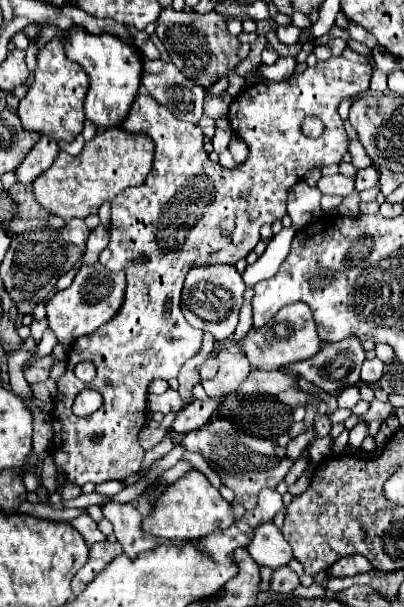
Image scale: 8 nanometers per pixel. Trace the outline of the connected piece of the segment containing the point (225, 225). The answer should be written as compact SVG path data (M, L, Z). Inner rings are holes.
M333 56L333 58L329 58L329 60L317 62L313 68L307 68L303 74L293 74L289 80L281 80L281 82L261 80L261 82L255 84L253 88L247 88L247 90L245 90L239 98L235 98L235 100L231 102L231 106L229 106L229 124L231 124L233 132L235 132L239 138L243 138L245 144L249 146L249 156L247 156L247 160L245 160L243 164L235 166L233 170L227 170L227 168L223 168L221 164L215 164L215 162L211 162L211 160L207 158L205 148L203 148L203 132L201 132L199 126L189 124L189 122L183 122L183 120L177 120L163 104L159 104L157 100L153 100L153 96L149 96L149 94L139 94L139 96L137 96L137 100L133 102L133 106L131 106L131 110L129 110L125 122L123 122L123 128L125 128L127 132L141 130L143 134L149 134L149 136L153 138L153 142L155 142L155 162L153 162L153 170L151 170L149 178L147 178L141 186L137 186L137 188L127 188L127 190L123 190L121 194L117 194L117 196L111 200L111 226L109 226L109 230L111 230L111 242L109 242L109 250L113 252L113 256L111 256L111 260L105 264L107 270L123 270L123 272L125 272L125 280L127 280L125 300L123 300L123 306L119 308L117 316L113 316L107 324L103 324L103 326L97 328L93 334L89 334L89 336L77 340L77 342L71 346L71 352L69 352L69 358L67 358L67 372L65 372L65 376L57 382L57 396L55 396L55 406L53 406L53 414L51 414L51 422L53 422L53 448L55 448L53 460L57 462L59 470L67 476L69 482L73 482L73 484L77 484L77 486L83 486L83 484L87 484L87 482L103 484L103 482L107 482L107 480L125 480L125 478L129 478L129 476L133 476L133 474L137 474L137 472L141 470L141 462L143 462L145 450L137 444L137 434L139 434L141 426L145 424L145 414L147 414L147 386L149 386L149 382L151 382L153 378L175 378L175 376L179 374L183 362L189 360L189 358L193 358L193 356L201 350L203 332L197 332L193 326L189 326L189 322L183 318L181 308L179 308L181 288L183 288L183 280L185 280L189 268L199 266L199 264L203 264L203 266L207 266L207 264L235 264L237 260L245 258L245 256L255 248L255 244L259 242L259 230L261 230L261 226L263 226L265 222L275 222L275 220L281 220L281 218L285 216L285 192L287 192L293 184L297 184L299 180L303 180L303 176L309 172L309 168L317 168L317 166L323 168L327 162L329 162L329 164L341 162L343 154L347 152L347 132L345 132L345 128L343 128L343 122L339 120L337 104L339 104L343 98L347 98L347 96L361 96L361 94L365 94L365 92L369 90L371 72L373 72L373 68L367 66L367 64L355 64L355 62L345 60L343 56ZM305 116L317 116L317 118L325 124L325 132L323 132L319 138L305 138L305 136L301 134L301 120L303 120ZM141 256L147 256L147 262L145 262L145 264L135 264L133 260L139 260ZM81 360L89 360L89 362L93 362L93 364L97 366L97 376L95 376L95 380L89 382L89 384L81 382L81 380L73 374L73 366L75 366L77 362L81 362ZM83 388L91 388L91 390L101 392L101 396L105 398L105 402L103 402L103 406L101 406L93 416L87 416L85 420L79 420L77 416L73 416L71 404L73 404L75 396L79 394L79 390L83 390ZM95 432L101 432L101 434L103 434L103 438L101 438L99 442L91 442L91 436L93 436Z

